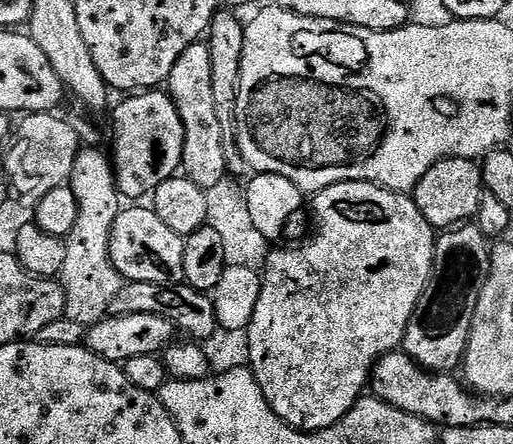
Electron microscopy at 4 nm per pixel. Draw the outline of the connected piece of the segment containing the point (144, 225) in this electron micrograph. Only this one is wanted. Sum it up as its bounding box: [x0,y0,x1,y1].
[109,205,185,287]

